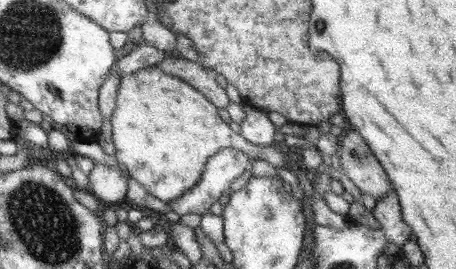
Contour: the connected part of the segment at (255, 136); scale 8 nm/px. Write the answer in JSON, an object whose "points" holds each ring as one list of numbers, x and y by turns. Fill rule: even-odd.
{"points":[[244,104,246,118,240,124,239,134,256,146,270,146,277,134,276,126,268,118,268,111]]}

